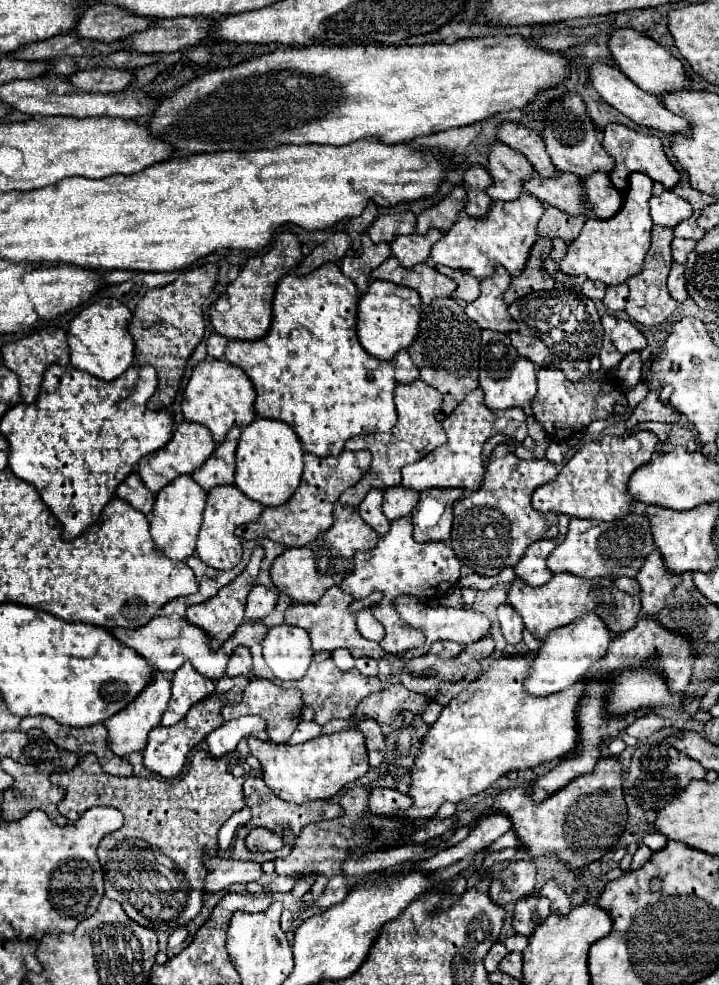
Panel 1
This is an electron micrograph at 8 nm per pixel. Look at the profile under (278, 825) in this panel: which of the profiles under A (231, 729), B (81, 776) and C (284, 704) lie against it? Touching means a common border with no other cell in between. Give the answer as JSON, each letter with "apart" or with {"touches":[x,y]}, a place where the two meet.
{"A":"apart","B":{"touches":[243,790]},"C":"apart"}

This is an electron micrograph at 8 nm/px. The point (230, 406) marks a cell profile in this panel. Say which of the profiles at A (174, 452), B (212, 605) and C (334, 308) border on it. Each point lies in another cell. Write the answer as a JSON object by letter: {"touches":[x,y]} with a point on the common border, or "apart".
{"A":{"touches":[205,427]},"B":"apart","C":{"touches":[249,379]}}

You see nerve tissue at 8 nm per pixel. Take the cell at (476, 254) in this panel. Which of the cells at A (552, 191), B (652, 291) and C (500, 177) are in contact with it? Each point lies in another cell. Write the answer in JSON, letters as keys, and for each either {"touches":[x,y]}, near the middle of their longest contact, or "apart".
{"A":{"touches":[534,197]},"B":"apart","C":{"touches":[508,201]}}

